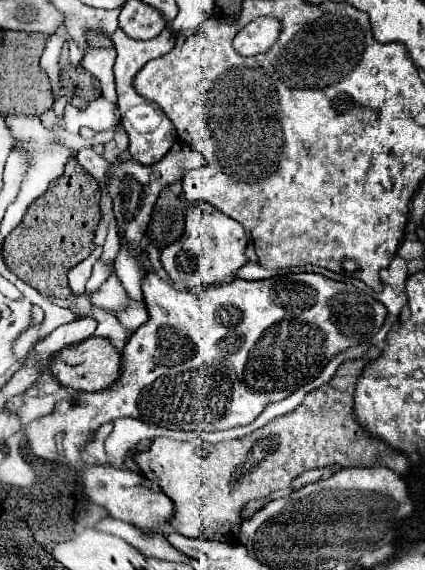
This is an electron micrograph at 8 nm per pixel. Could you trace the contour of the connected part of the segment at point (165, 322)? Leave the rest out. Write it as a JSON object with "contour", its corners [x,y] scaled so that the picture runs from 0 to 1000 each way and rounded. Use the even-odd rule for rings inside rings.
{"contour":[[[346,474],[332,491],[332,509],[351,561],[299,596],[280,663],[252,684],[186,691],[176,705],[139,705],[125,726],[64,744],[59,765],[82,800],[191,821],[186,782],[214,768],[224,751],[280,730],[308,730],[398,754],[496,758],[591,744],[633,705],[656,705],[704,677],[741,667],[793,621],[859,596],[878,596],[911,558],[911,540],[873,516],[831,498],[722,477],[680,477],[595,495],[553,488],[539,498],[501,502],[496,512],[464,519],[445,509],[412,509],[402,495]]]}

